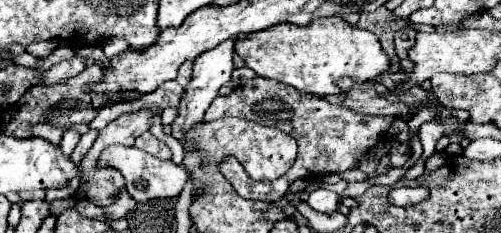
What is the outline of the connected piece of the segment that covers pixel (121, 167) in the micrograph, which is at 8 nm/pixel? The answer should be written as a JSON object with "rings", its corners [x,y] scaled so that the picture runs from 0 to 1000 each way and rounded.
{"rings":[[[222,622],[214,631],[198,674],[202,717],[230,717],[253,785],[257,837],[269,863],[297,863],[297,854],[333,854],[353,845],[365,811],[365,794],[377,768],[377,742],[365,717],[353,717],[345,691],[321,691],[273,631],[250,631],[250,622]]]}

